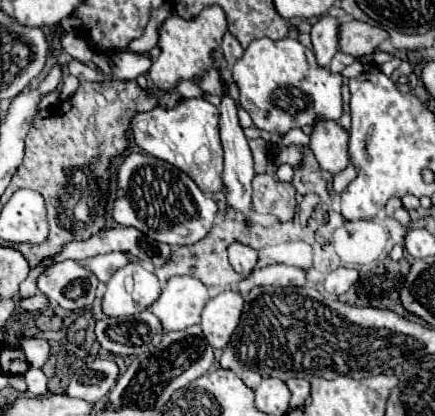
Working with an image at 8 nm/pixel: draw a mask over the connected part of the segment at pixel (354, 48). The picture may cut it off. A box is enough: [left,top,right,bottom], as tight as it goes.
[339,20,389,58]

